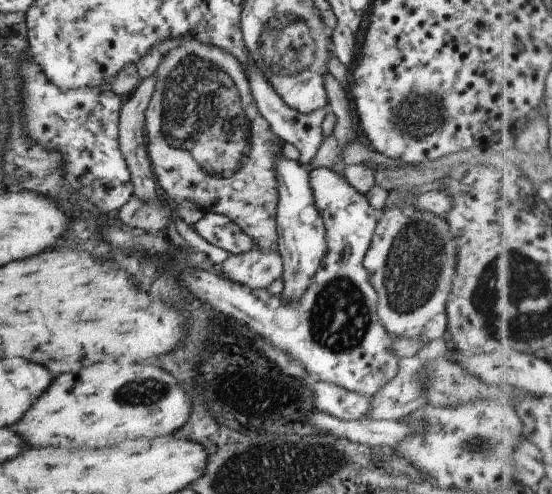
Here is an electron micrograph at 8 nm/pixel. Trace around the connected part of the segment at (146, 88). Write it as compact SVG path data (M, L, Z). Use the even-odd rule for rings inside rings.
M152 73L144 79L140 79L140 83L131 91L131 95L122 99L118 114L118 145L130 172L130 181L132 184L132 194L136 199L145 201L146 203L159 203L162 194L156 184L156 178L152 171L150 160L146 153L146 141L144 136L144 112L147 103L151 98L156 78Z

